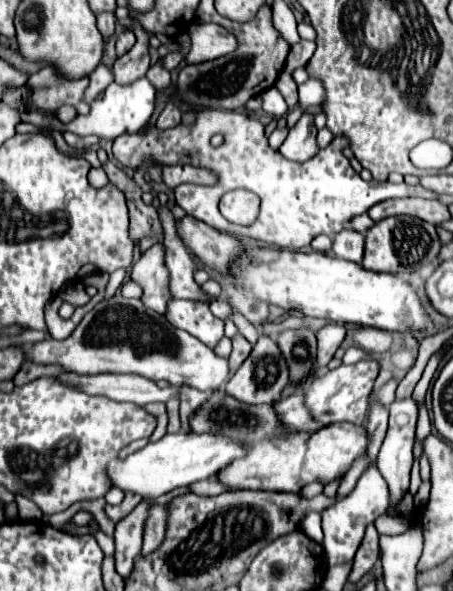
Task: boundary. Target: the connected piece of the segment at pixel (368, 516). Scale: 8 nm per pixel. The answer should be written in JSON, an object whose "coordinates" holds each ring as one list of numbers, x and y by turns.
{"coordinates":[[372,464,360,476,356,488,348,496,340,498,334,506,330,506,330,508,326,508,326,512,322,512,322,530,324,530,322,548,326,552,328,566,352,560,364,538,366,526,372,524,380,514,384,514,386,508,388,508,388,484,382,478,382,474,378,472,378,468]]}

